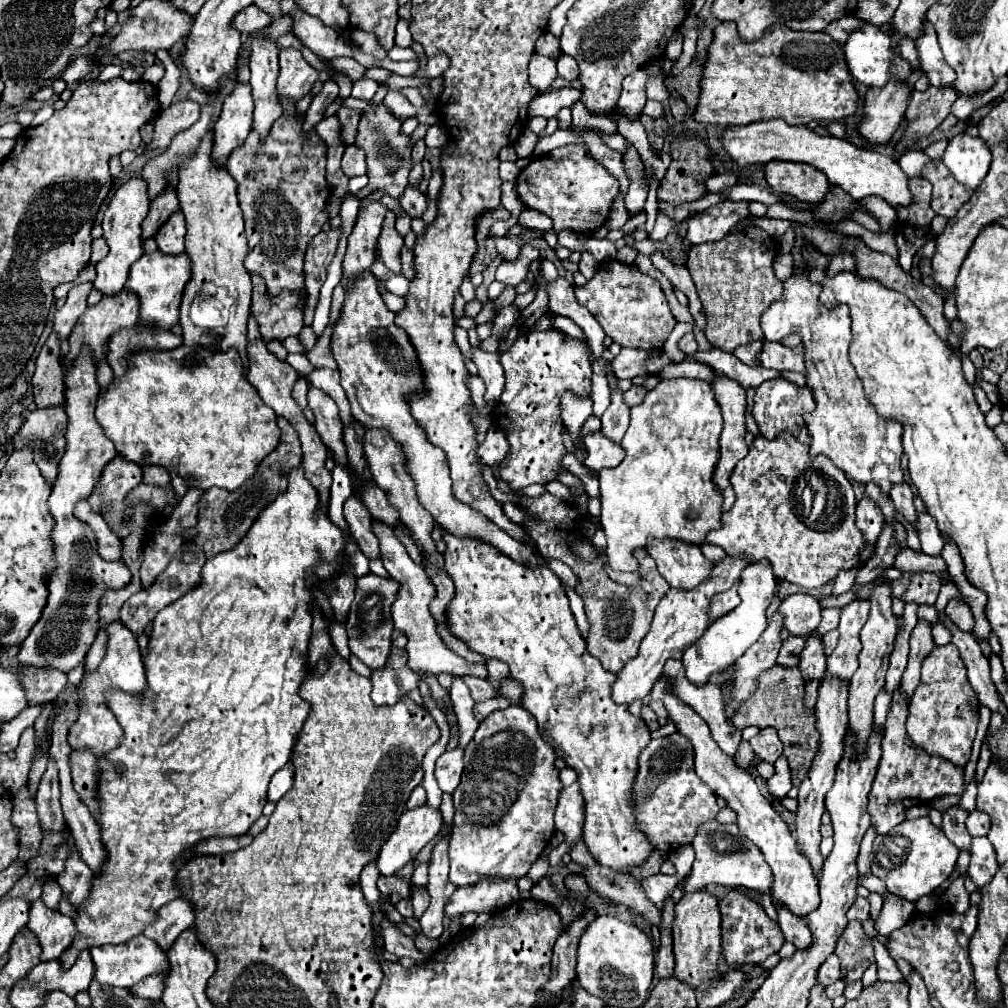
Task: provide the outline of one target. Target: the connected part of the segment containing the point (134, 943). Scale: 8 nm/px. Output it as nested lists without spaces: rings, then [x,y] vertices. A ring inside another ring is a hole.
[[[145,935],[131,937],[129,941],[119,945],[93,947],[91,957],[95,963],[95,979],[99,983],[113,985],[113,987],[133,987],[149,975],[161,975],[161,971],[169,971],[169,961],[165,951],[161,951],[161,947],[157,947],[157,943],[153,943],[153,939]]]

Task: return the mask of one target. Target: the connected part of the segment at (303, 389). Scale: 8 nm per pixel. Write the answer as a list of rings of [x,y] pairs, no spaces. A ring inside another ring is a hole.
[[[299,379],[297,385],[293,387],[293,399],[297,399],[297,405],[301,409],[307,407],[307,389],[309,389],[309,383],[305,379]]]

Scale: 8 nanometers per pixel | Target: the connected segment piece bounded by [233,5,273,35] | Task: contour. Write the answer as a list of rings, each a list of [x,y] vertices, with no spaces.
[[[249,5],[245,11],[241,11],[241,13],[235,17],[233,23],[235,23],[235,27],[237,27],[241,33],[247,35],[249,31],[267,27],[271,21],[273,21],[273,17],[271,17],[267,11],[261,11],[259,7]]]

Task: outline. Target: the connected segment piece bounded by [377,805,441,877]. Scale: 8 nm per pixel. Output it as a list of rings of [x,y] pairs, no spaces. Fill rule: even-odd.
[[[417,807],[401,815],[395,833],[383,845],[377,857],[377,869],[383,877],[393,877],[441,831],[441,813],[429,807]]]

